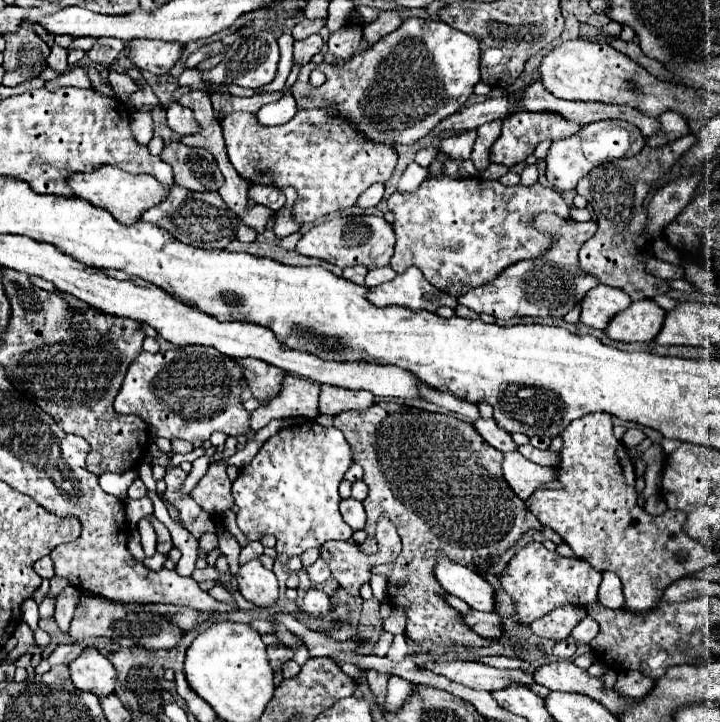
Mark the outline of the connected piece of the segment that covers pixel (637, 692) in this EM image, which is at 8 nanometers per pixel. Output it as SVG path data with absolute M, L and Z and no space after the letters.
M639 671L621 673L619 679L617 679L617 683L615 683L615 689L619 689L621 695L633 697L633 699L641 699L641 697L649 695L653 691L653 687L655 687L655 679L645 677Z

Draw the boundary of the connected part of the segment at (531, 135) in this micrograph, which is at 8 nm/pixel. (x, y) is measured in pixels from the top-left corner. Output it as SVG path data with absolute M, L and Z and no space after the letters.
M519 109L517 113L511 113L509 117L503 119L503 129L499 139L491 145L489 149L489 159L491 163L499 163L499 165L507 165L513 167L517 163L523 163L529 155L533 155L535 147L541 141L557 141L557 139L565 139L571 137L575 133L579 133L583 129L583 125L579 123L571 123L565 117L557 115L557 113L549 113L549 111L539 111L539 113L531 113L527 109Z

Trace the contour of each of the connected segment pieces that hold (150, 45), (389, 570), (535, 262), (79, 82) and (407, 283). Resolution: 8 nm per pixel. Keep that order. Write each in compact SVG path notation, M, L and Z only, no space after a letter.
M135 39L129 45L131 51L131 61L153 75L167 75L171 67L181 59L183 55L183 43L179 41L145 41L145 39Z
M379 401L371 405L369 411L345 411L335 417L335 427L345 435L353 449L353 461L365 469L365 483L369 487L369 497L365 499L367 541L361 547L365 553L375 553L375 525L379 517L387 517L399 531L403 541L401 555L381 567L373 567L372 573L387 577L387 597L393 607L401 607L407 613L405 635L419 645L417 653L433 653L433 647L489 647L491 639L477 635L465 625L457 609L453 609L445 599L445 591L439 585L433 567L437 563L437 551L443 549L445 555L461 565L467 565L475 573L483 575L491 559L503 555L513 547L529 529L541 531L543 525L525 507L513 489L507 485L501 469L503 453L487 445L485 439L473 429L473 425L457 419L455 415L429 413L415 407L405 407L395 401Z
M539 213L533 219L533 225L539 227L541 233L553 235L551 247L539 255L537 259L525 259L511 267L507 267L499 277L485 285L471 289L461 295L457 301L477 313L489 313L499 321L509 321L513 317L565 317L575 305L583 301L589 289L599 285L599 279L583 273L579 267L579 249L587 239L591 239L597 231L597 221L579 223L575 219L563 219L553 213Z
M73 67L71 71L59 75L59 87L89 89L91 87L91 79L89 79L89 75L87 75L87 71L83 67Z
M409 267L405 273L397 275L395 279L381 283L377 287L367 289L367 301L371 301L375 307L387 307L387 305L401 305L409 307L413 311L425 309L425 311L437 311L441 305L455 307L455 299L447 293L441 293L437 287L433 287L417 267Z

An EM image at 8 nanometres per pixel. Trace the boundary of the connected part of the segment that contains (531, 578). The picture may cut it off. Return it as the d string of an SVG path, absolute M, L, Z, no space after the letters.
M533 541L525 545L507 565L501 577L503 589L517 601L517 619L529 625L541 615L561 605L589 605L597 601L599 571L587 565L583 559L567 559L555 551L547 551L541 543Z

